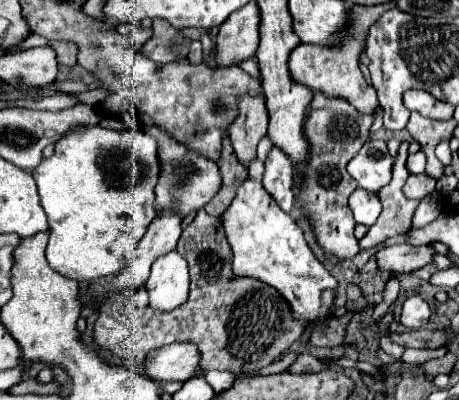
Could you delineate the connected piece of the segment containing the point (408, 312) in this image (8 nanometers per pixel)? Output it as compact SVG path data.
M414 295L414 297L408 297L404 301L400 323L406 325L406 327L410 327L410 329L420 329L420 327L424 327L428 323L430 315L432 315L430 305L424 299L420 299L420 297Z

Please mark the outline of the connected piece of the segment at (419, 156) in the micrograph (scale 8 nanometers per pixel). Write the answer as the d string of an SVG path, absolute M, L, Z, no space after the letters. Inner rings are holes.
M422 151L408 155L408 169L410 169L410 173L424 173L424 165L426 165L426 155Z

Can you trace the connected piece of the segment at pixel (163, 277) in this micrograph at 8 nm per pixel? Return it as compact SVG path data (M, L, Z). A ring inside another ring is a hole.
M178 251L158 257L144 287L150 297L150 307L156 311L168 313L186 303L190 293L186 259Z

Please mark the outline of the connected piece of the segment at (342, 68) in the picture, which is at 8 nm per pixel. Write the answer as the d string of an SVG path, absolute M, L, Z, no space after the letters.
M396 1L382 3L376 7L356 7L356 5L348 5L348 7L352 7L352 31L348 31L348 39L344 39L344 43L340 43L340 47L332 47L332 45L320 47L320 45L300 43L290 53L288 69L290 69L292 79L296 83L308 87L312 93L320 91L328 97L340 97L340 99L352 103L360 113L368 115L368 113L374 113L374 109L378 107L378 99L376 99L376 89L366 83L366 79L360 71L360 55L364 53L368 29L372 27L372 23L376 23L376 19L380 19L380 15L384 11L396 7Z

